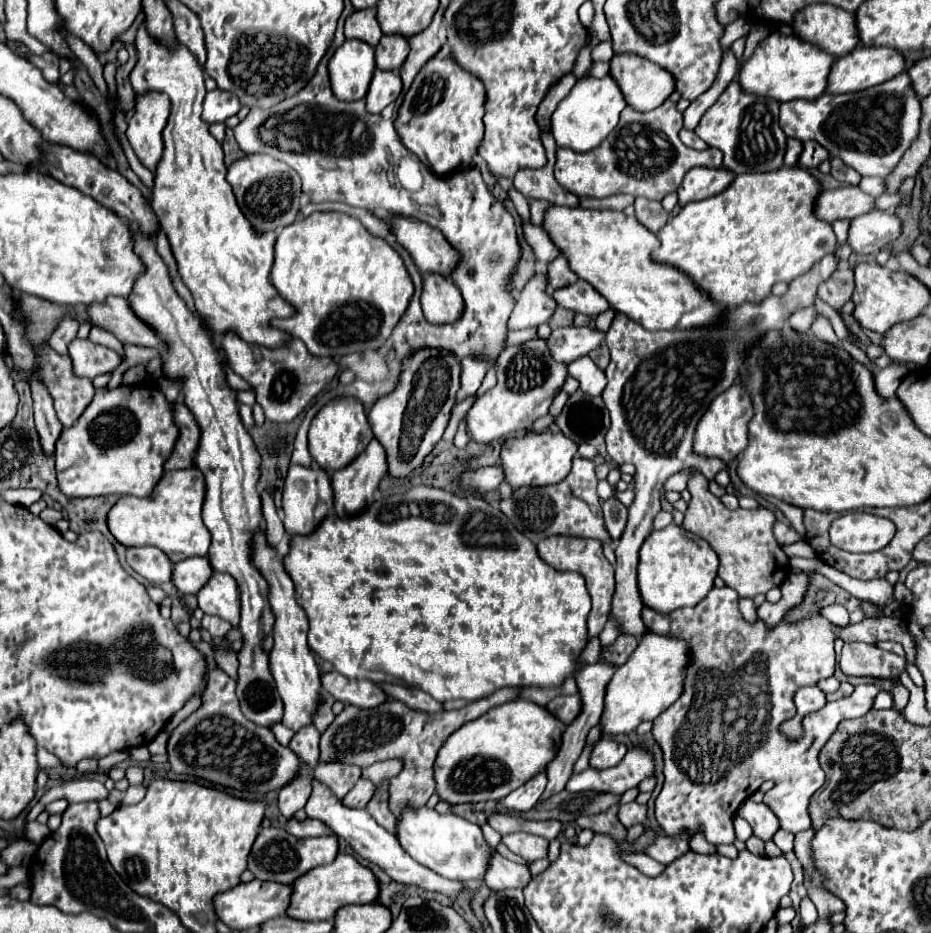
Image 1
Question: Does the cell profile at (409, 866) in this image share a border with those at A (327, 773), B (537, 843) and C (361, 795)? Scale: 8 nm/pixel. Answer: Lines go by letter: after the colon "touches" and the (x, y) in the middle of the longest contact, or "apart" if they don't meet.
A: touches (327, 788)
B: apart
C: touches (351, 808)

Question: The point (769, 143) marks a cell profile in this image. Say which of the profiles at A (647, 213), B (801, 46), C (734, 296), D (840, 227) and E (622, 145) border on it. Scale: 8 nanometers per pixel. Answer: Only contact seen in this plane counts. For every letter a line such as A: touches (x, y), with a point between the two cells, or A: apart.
A: apart
B: touches (755, 94)
C: touches (759, 171)
D: apart
E: touches (721, 152)

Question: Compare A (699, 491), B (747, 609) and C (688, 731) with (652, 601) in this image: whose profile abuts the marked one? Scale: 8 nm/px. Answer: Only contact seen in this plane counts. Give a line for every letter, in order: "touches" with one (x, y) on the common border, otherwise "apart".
A: touches (707, 544)
B: apart
C: touches (679, 608)

